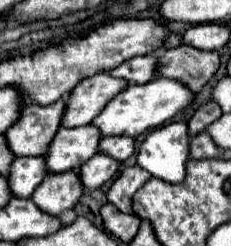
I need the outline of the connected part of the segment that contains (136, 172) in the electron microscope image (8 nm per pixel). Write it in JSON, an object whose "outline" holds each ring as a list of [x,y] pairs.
{"outline":[[[127,167],[121,171],[121,175],[115,179],[115,183],[111,185],[107,199],[109,203],[113,203],[119,211],[135,215],[131,209],[131,197],[135,195],[135,191],[139,187],[143,187],[149,181],[149,173],[141,167]]]}

